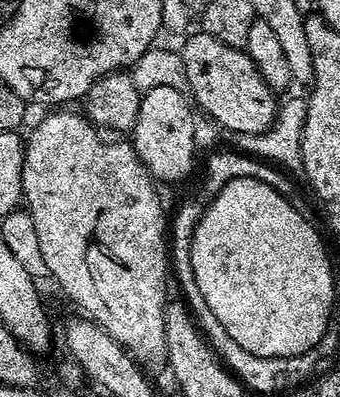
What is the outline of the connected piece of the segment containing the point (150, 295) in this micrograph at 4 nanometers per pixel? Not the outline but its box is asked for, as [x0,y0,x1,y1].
[23,111,171,371]

